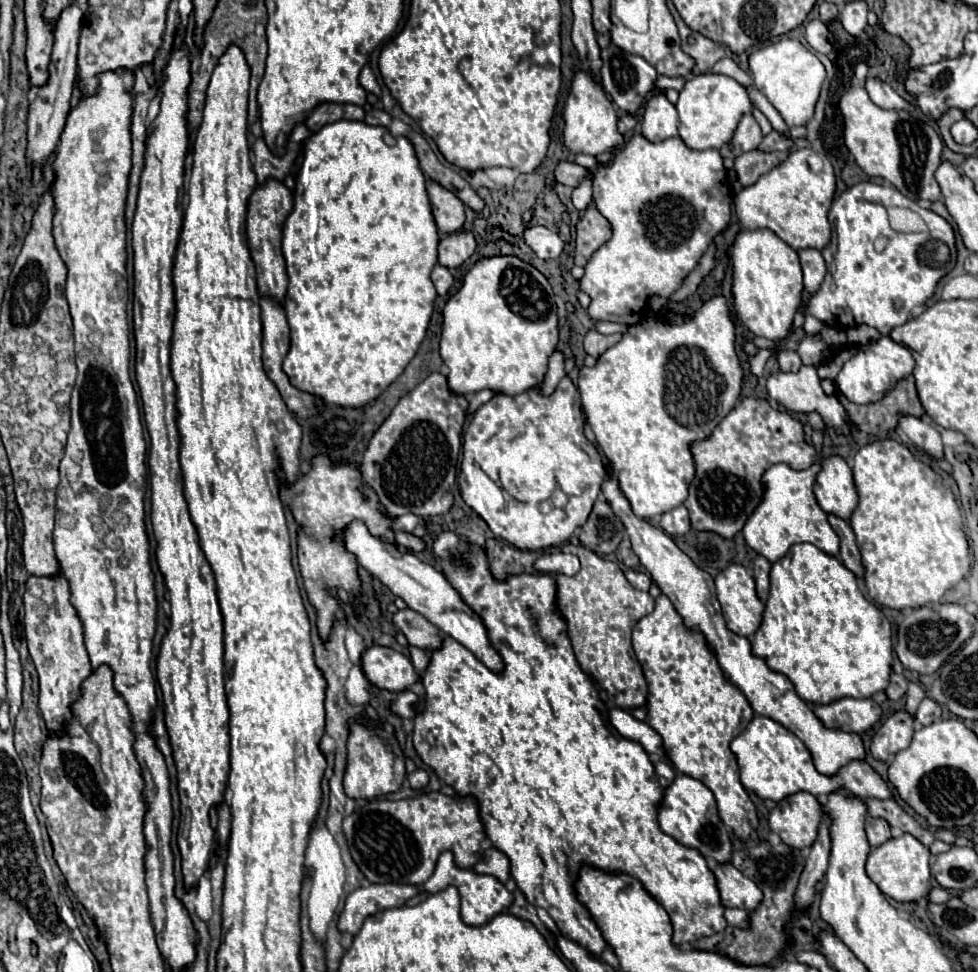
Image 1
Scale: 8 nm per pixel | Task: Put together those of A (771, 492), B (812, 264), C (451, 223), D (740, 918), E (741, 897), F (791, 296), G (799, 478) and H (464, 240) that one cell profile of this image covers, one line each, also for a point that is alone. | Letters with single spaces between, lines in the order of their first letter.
A G
B
C
D
E
F
H

